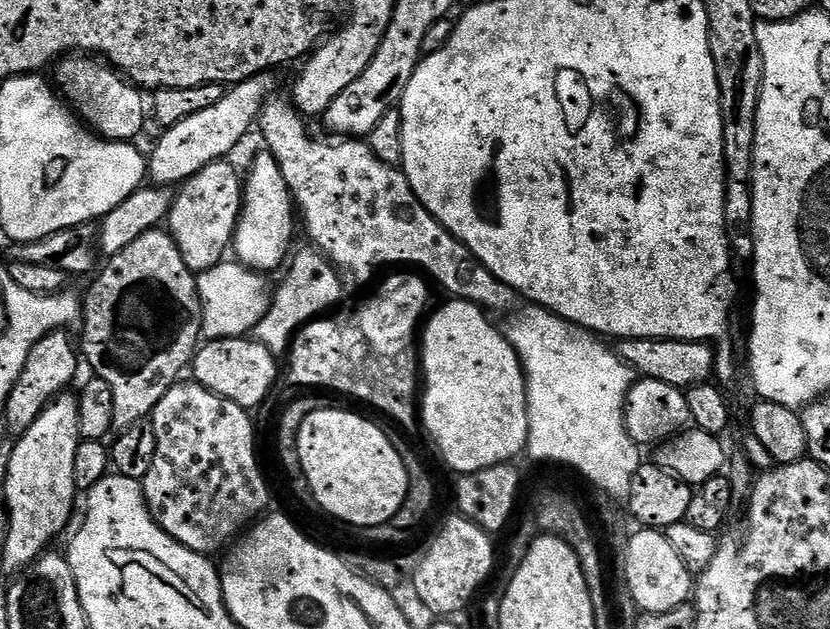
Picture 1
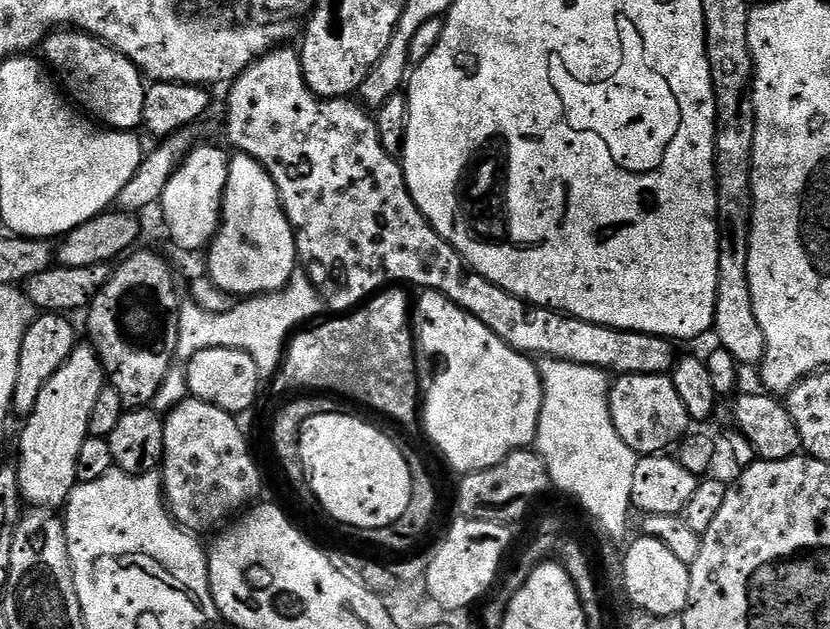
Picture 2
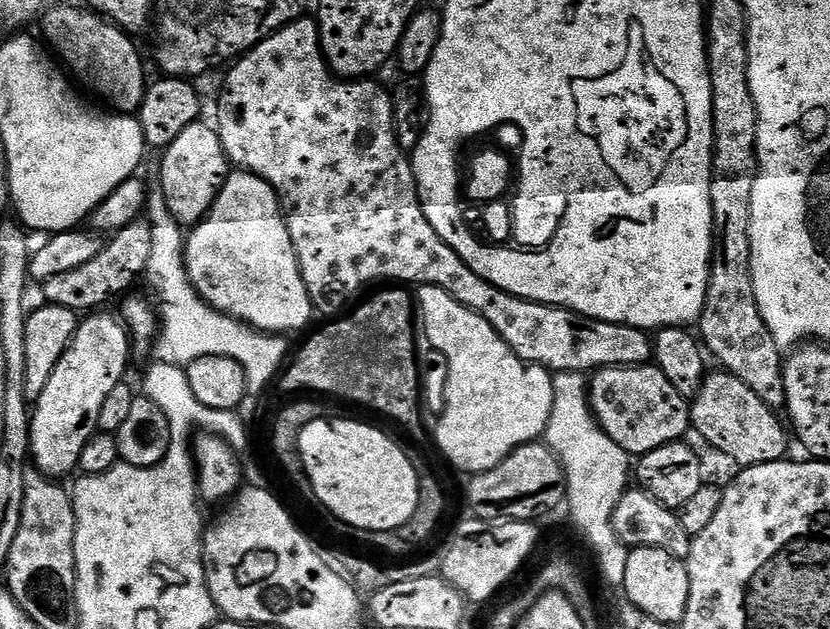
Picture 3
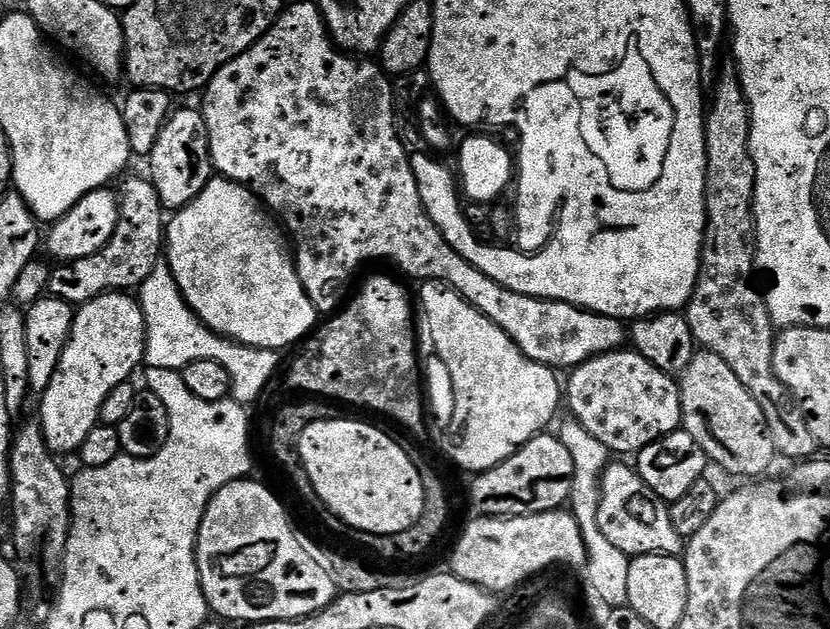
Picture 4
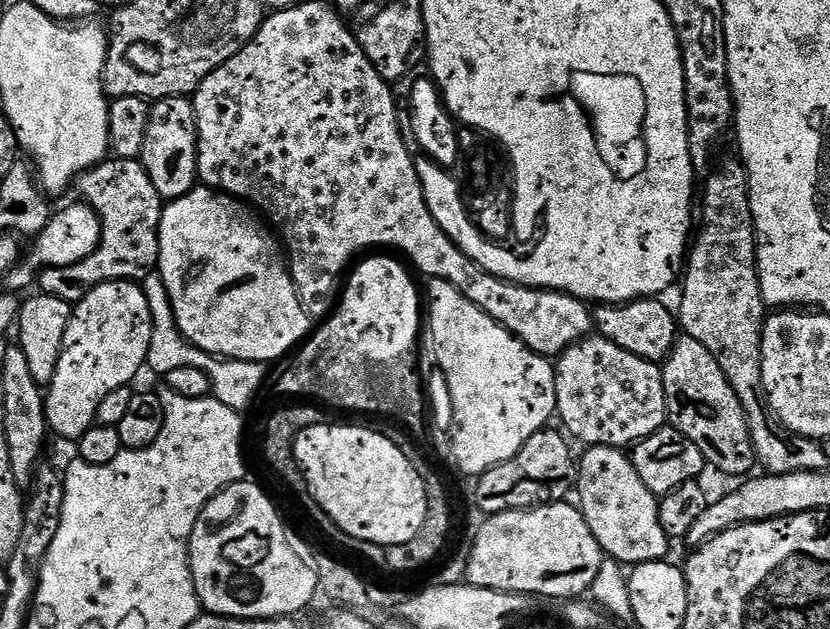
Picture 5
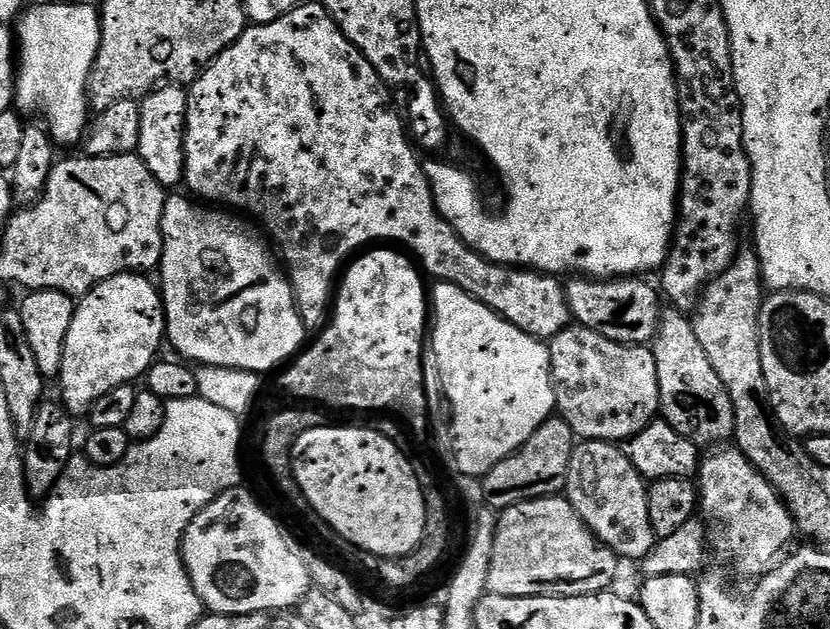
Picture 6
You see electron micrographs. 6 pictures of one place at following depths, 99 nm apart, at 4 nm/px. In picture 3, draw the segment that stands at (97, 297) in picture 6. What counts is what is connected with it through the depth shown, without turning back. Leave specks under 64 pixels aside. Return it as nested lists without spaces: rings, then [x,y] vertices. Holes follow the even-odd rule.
[[[108,310],[88,314],[76,325],[76,333],[62,354],[62,362],[54,366],[46,390],[34,402],[32,413],[31,463],[35,471],[53,478],[64,478],[77,471],[82,446],[96,435],[98,414],[110,390],[124,379],[130,357],[130,337],[127,328]]]

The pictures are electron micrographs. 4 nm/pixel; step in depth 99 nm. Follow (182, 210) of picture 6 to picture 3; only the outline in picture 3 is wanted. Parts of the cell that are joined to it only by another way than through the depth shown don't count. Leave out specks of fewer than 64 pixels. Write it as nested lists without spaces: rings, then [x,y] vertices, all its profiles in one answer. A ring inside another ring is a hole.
[[[236,170],[229,175],[207,216],[187,233],[184,242],[184,268],[196,293],[211,308],[248,324],[257,332],[289,334],[304,328],[312,320],[314,305],[300,273],[300,263],[280,210],[276,191],[253,172]]]

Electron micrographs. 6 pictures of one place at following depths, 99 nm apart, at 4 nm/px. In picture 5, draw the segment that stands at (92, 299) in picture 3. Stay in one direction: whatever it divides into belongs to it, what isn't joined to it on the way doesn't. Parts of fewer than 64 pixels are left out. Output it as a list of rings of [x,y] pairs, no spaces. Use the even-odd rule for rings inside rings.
[[[105,159],[103,164],[89,168],[78,177],[83,199],[100,216],[104,233],[98,248],[74,266],[45,268],[38,276],[39,291],[46,296],[62,298],[76,305],[90,290],[115,280],[142,282],[157,271],[160,263],[160,214],[162,201],[150,174],[146,174],[139,159]]]

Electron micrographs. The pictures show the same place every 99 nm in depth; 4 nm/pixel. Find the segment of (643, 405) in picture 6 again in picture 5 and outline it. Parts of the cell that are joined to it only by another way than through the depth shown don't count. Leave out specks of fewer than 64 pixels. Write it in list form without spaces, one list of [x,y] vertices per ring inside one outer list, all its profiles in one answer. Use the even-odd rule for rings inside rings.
[[[593,334],[570,345],[565,352],[560,353],[554,367],[556,416],[564,423],[563,431],[573,441],[581,440],[584,446],[606,446],[624,450],[668,424],[664,373],[661,365],[651,364],[646,358],[638,358],[638,354],[622,350],[622,346],[614,346],[614,342],[610,342],[605,336]]]

